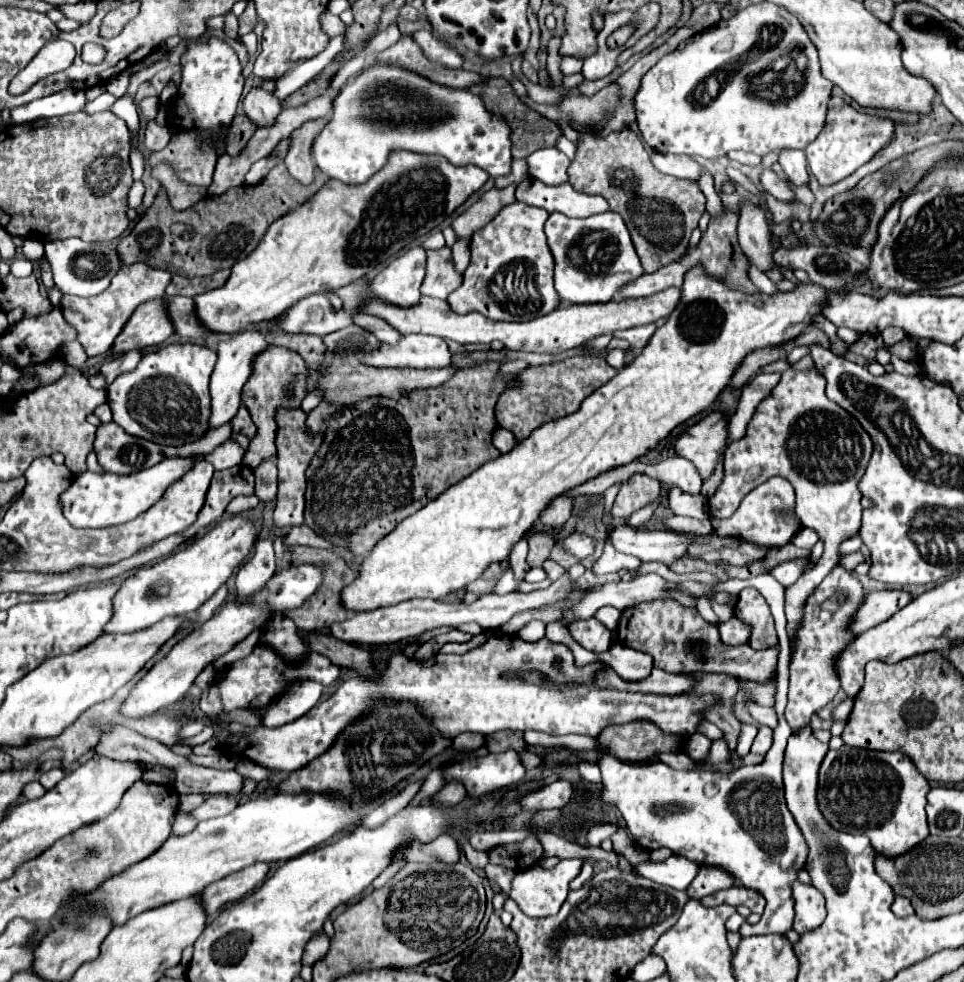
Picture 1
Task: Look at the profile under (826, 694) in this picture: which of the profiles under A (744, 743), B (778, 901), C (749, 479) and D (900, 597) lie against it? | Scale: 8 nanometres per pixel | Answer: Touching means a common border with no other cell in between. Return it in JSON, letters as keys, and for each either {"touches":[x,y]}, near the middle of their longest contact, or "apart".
{"A":"apart","B":{"touches":[788,685]},"C":{"touches":[812,590]},"D":{"touches":[855,616]}}

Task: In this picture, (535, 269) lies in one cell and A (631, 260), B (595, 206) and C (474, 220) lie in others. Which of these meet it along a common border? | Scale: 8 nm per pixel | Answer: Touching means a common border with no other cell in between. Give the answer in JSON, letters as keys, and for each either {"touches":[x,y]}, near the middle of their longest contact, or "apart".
{"A":{"touches":[553,259]},"B":{"touches":[533,205]},"C":{"touches":[492,218]}}

